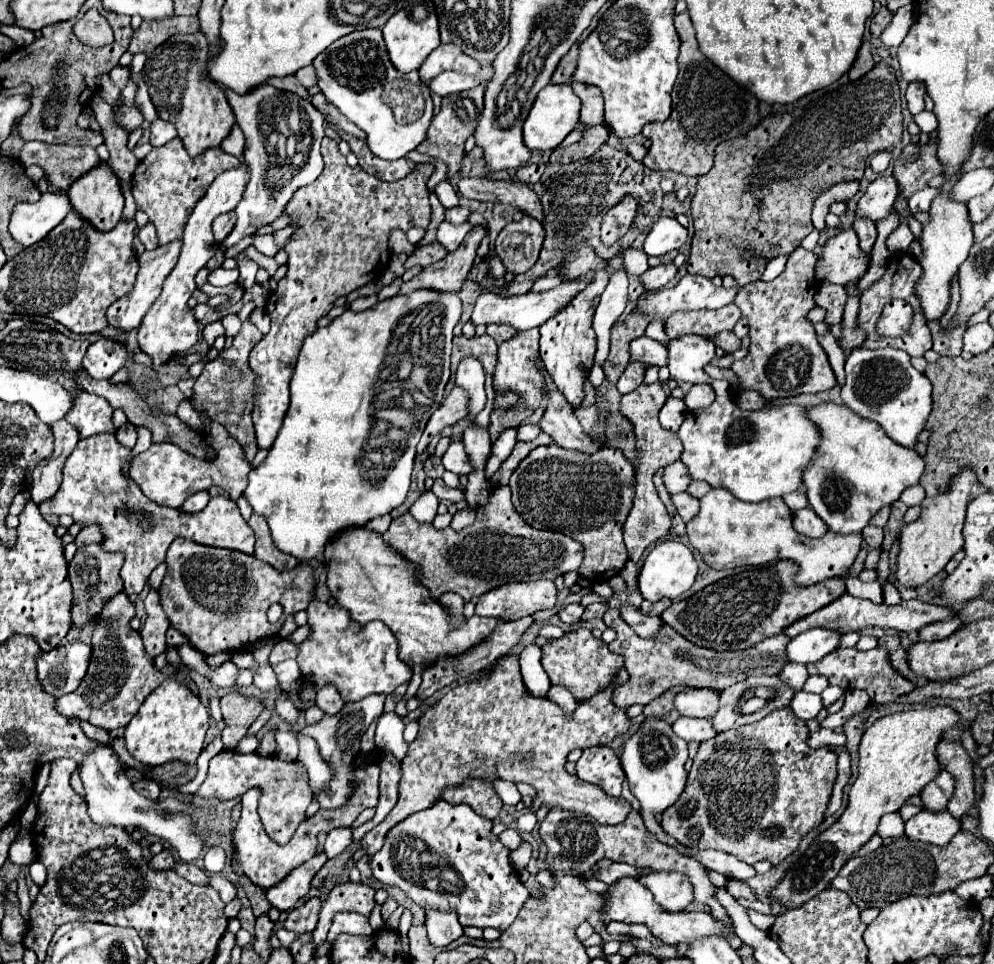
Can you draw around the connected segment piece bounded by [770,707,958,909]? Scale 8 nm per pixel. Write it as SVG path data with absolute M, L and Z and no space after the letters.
M924 707L920 709L910 709L910 711L902 711L902 713L894 713L894 715L886 715L882 719L878 719L870 729L866 729L866 733L862 735L860 741L860 763L858 763L858 777L848 793L848 807L844 809L844 813L838 817L838 821L822 831L808 847L808 851L798 857L792 867L786 871L786 875L782 877L782 881L770 889L770 899L774 903L780 903L782 907L788 909L798 909L798 905L804 905L806 901L810 901L814 895L818 895L820 891L824 891L828 887L828 883L838 875L838 871L842 869L842 865L864 845L870 841L870 837L876 833L878 829L878 821L882 815L886 813L896 813L906 799L920 795L922 787L932 781L936 777L936 773L940 771L940 763L936 759L936 743L940 741L942 733L948 727L954 727L958 723L958 715L950 709L950 707Z

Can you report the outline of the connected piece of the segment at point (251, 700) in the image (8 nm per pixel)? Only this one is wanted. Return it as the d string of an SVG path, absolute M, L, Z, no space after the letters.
M228 693L220 699L224 731L222 741L226 749L236 749L238 741L248 733L248 727L264 711L264 701L258 697L246 697L242 693Z

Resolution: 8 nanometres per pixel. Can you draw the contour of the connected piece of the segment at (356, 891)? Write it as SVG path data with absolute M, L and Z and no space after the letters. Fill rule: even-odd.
M345 878L340 879L338 887L334 887L322 903L320 921L318 921L318 927L312 935L312 943L322 945L326 941L334 913L354 911L354 913L360 913L364 917L370 917L374 905L376 905L376 901L374 901L372 887L362 885L362 883L352 883Z

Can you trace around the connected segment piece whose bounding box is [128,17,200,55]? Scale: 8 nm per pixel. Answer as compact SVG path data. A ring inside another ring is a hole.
M166 17L164 21L142 21L142 25L132 35L128 51L132 55L142 51L148 53L168 37L176 33L194 33L198 27L198 17Z

